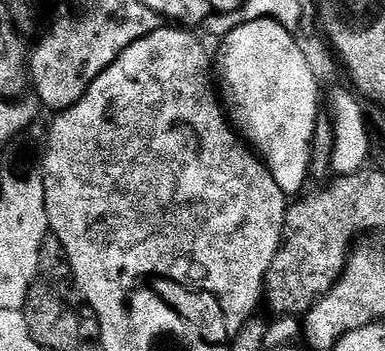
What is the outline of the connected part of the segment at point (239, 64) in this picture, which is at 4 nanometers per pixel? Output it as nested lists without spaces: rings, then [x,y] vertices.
[[[255,17],[252,19],[242,20],[242,25],[237,25],[225,37],[225,42],[221,45],[221,54],[216,54],[215,69],[219,74],[219,97],[223,102],[224,112],[227,114],[232,126],[237,130],[242,138],[247,139],[248,144],[259,154],[262,161],[265,162],[267,168],[271,171],[271,175],[275,179],[275,183],[279,183],[279,191],[283,191],[287,195],[297,195],[302,192],[301,188],[305,185],[305,179],[309,175],[309,169],[313,165],[313,136],[316,133],[317,119],[321,105],[321,89],[317,86],[317,77],[313,74],[313,65],[309,62],[307,54],[301,50],[301,45],[296,41],[294,34],[285,26],[273,21],[269,17]]]

